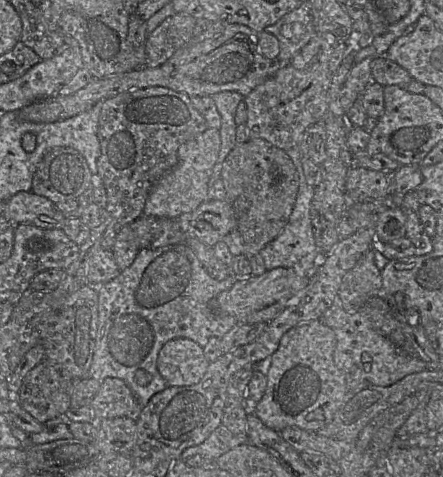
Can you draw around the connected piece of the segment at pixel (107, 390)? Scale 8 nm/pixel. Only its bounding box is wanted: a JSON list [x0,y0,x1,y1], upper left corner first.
[89,378,143,421]

